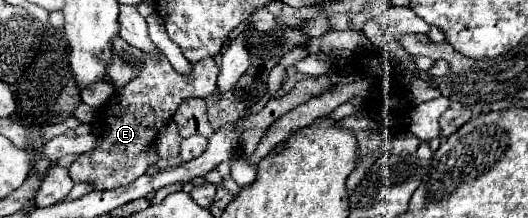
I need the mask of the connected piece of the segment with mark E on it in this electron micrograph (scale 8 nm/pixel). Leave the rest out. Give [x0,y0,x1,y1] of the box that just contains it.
[69,56,219,190]

